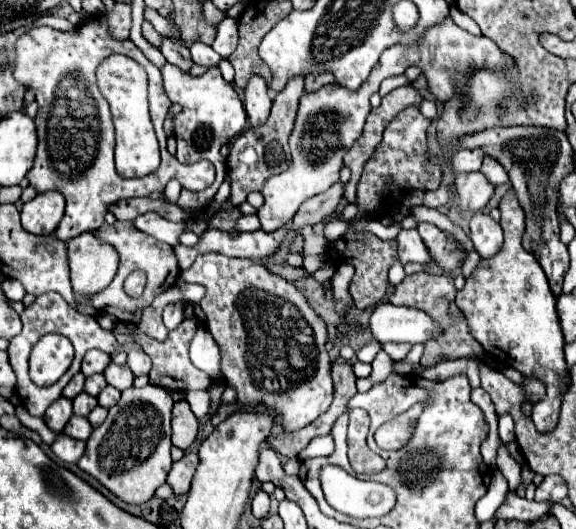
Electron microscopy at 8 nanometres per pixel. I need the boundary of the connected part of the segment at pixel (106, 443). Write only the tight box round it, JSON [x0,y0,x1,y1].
[77,385,173,503]

